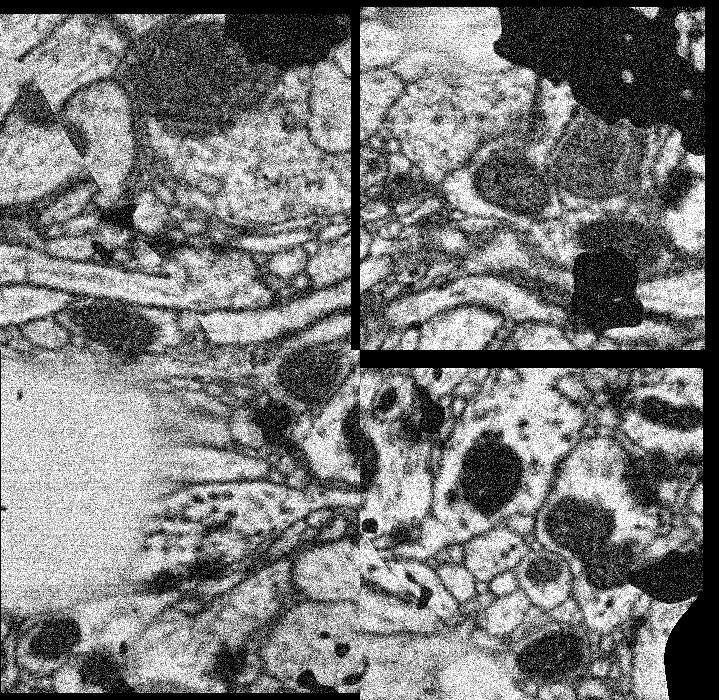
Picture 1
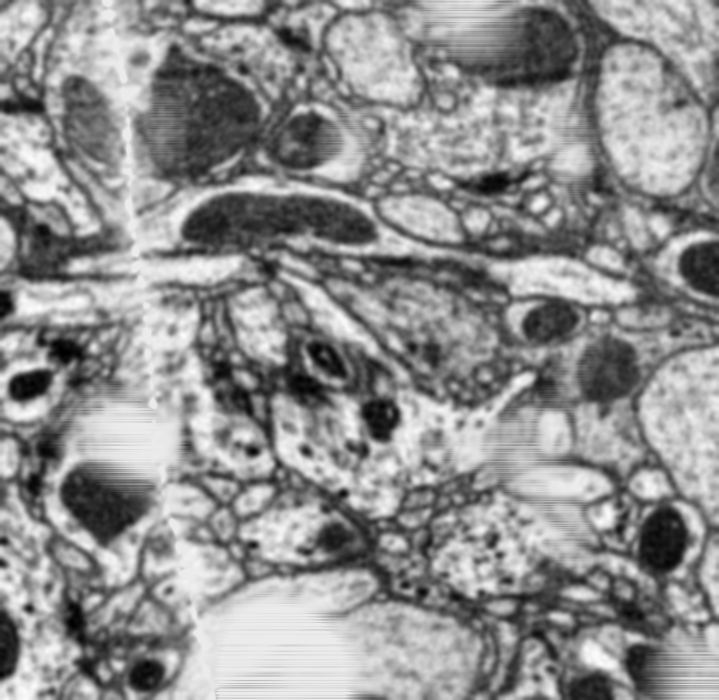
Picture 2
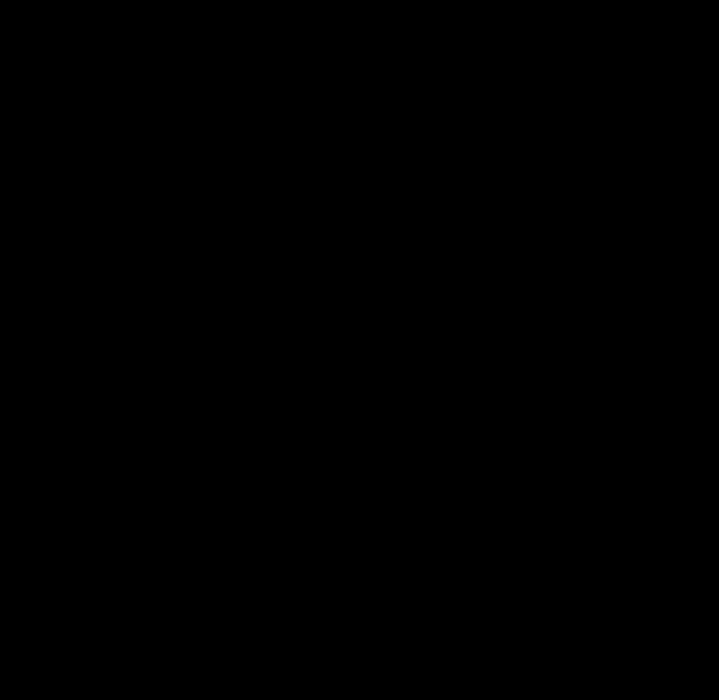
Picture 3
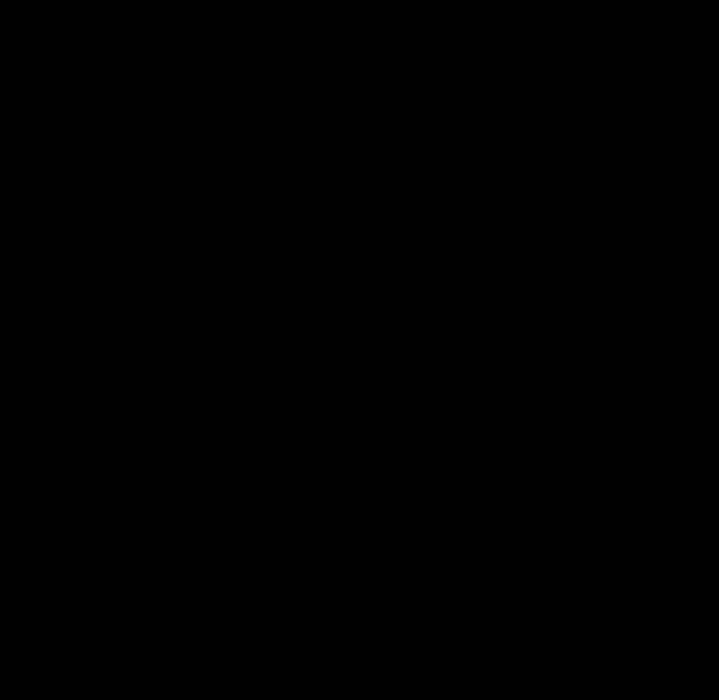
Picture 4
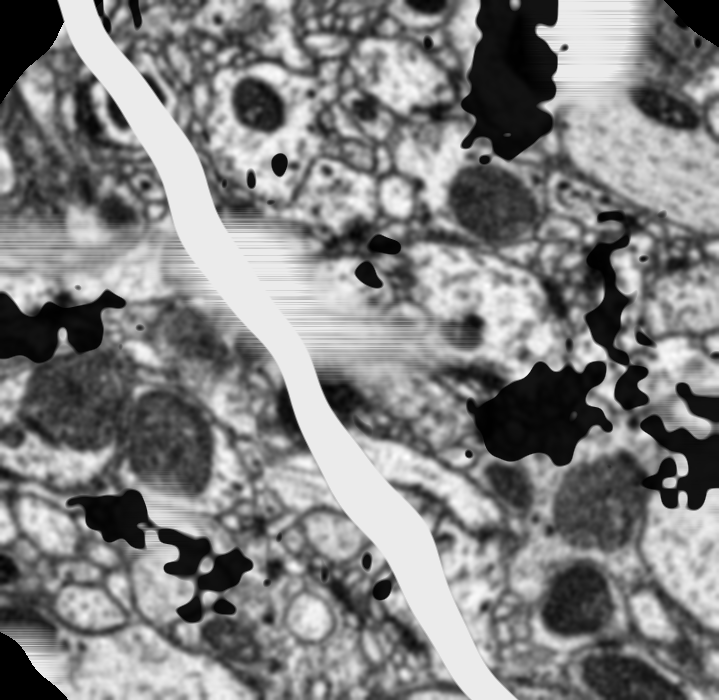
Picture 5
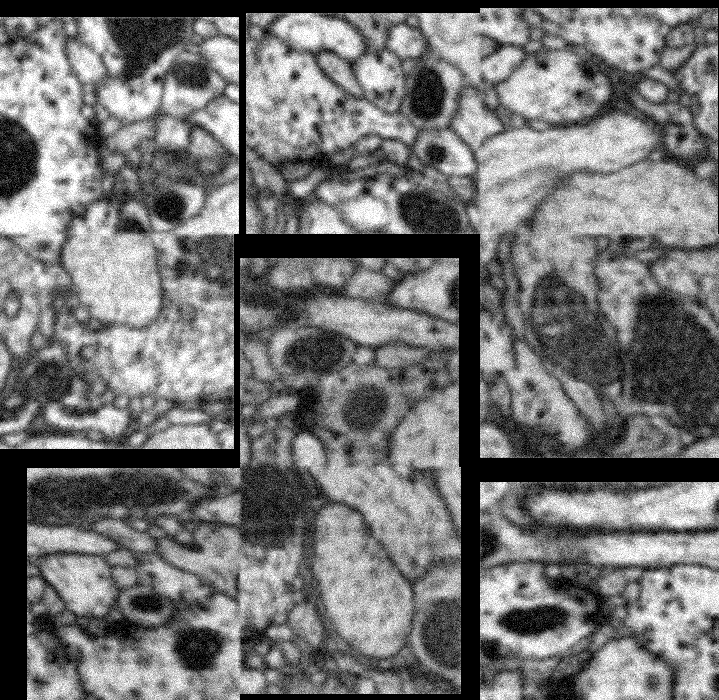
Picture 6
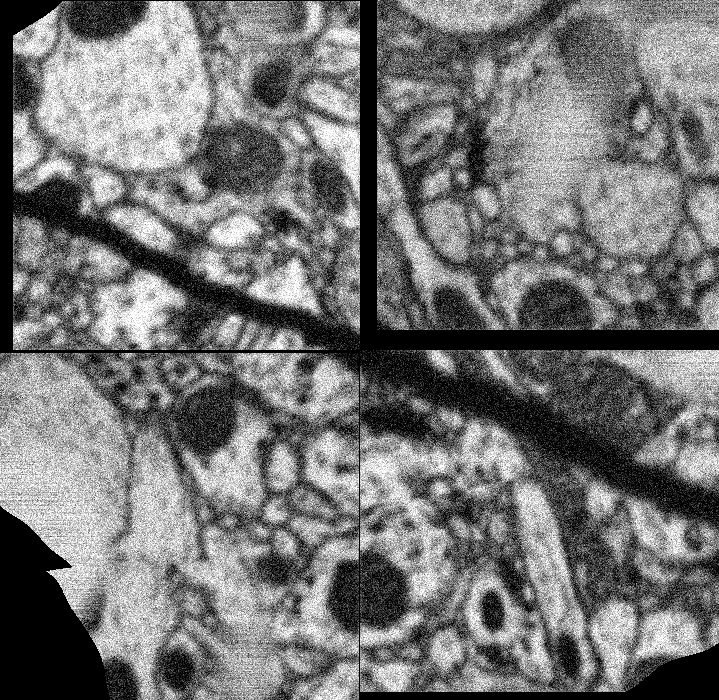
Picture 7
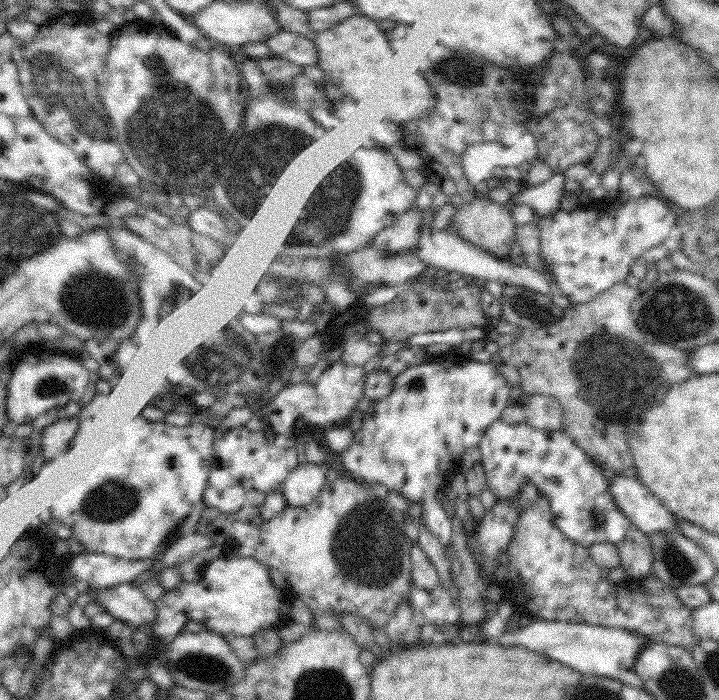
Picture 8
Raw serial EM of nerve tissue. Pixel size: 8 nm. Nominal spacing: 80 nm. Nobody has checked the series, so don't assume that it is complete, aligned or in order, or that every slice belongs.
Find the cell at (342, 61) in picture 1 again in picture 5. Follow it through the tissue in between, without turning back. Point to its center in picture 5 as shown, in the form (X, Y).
(92, 608)

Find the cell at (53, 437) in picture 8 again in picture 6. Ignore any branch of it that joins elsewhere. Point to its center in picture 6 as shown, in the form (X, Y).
(494, 698)

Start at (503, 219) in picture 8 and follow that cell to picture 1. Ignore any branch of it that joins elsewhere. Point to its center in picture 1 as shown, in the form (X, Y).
(338, 259)

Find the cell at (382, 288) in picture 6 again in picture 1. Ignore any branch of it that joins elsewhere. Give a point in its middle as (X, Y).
(80, 249)

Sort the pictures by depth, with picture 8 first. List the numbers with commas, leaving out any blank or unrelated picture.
8, 5, 7, 2, 6, 1

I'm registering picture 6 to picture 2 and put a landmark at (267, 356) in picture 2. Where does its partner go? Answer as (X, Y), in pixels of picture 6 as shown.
(93, 613)

